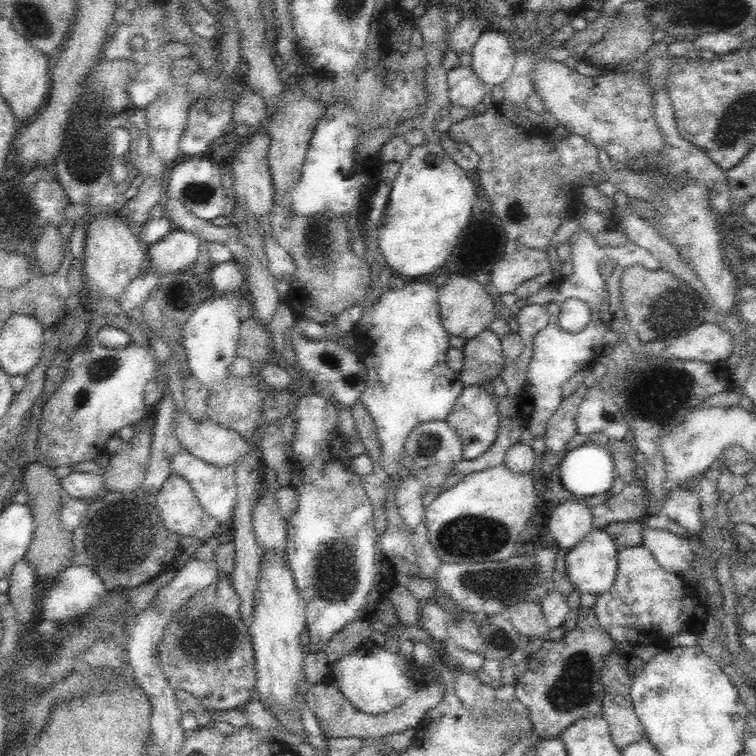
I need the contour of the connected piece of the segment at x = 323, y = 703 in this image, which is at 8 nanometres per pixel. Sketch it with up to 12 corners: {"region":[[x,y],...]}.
{"region":[[445,676],[381,714],[358,711],[335,685],[309,686],[324,738],[381,740],[415,729],[446,695]]}

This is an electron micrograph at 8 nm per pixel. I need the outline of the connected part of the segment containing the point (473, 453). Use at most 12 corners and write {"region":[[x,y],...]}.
{"region":[[466,386],[446,422],[463,458],[482,456],[496,440],[498,397]]}

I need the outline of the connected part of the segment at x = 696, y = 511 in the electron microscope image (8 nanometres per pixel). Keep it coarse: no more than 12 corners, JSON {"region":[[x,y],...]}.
{"region":[[700,489],[672,491],[662,513],[689,535],[704,528]]}

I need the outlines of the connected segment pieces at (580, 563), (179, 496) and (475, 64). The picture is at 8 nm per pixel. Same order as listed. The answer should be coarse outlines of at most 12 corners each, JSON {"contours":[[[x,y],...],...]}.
{"contours":[[[593,528],[565,556],[581,594],[604,594],[617,575],[618,549]],[[171,475],[155,495],[173,534],[203,536],[209,518],[190,484]],[[489,27],[472,48],[472,70],[489,88],[512,72],[509,33]]]}

